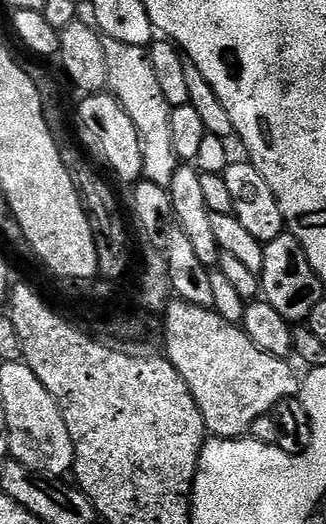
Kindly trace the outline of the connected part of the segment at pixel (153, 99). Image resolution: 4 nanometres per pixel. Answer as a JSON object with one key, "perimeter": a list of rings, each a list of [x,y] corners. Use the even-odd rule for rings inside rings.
{"perimeter":[[[104,38],[105,65],[109,69],[107,85],[110,94],[129,113],[129,121],[137,125],[137,137],[141,141],[143,158],[143,179],[153,181],[153,185],[170,188],[173,173],[181,166],[181,161],[173,149],[173,136],[169,133],[171,106],[161,93],[161,85],[153,70],[153,61],[148,48],[125,45],[121,41]]]}

